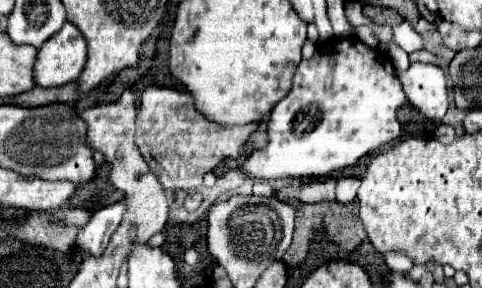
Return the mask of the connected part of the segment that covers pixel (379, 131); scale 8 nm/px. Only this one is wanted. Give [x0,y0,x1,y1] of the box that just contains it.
[242,39,406,181]

